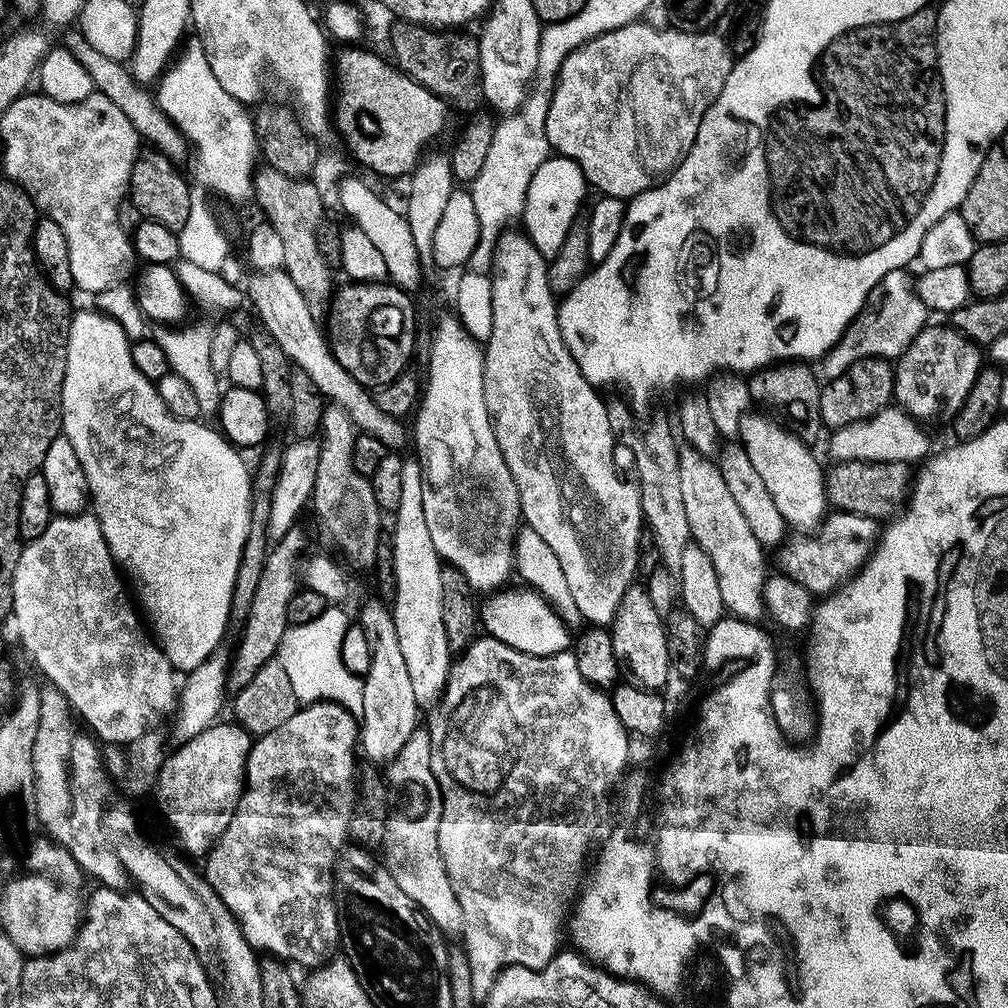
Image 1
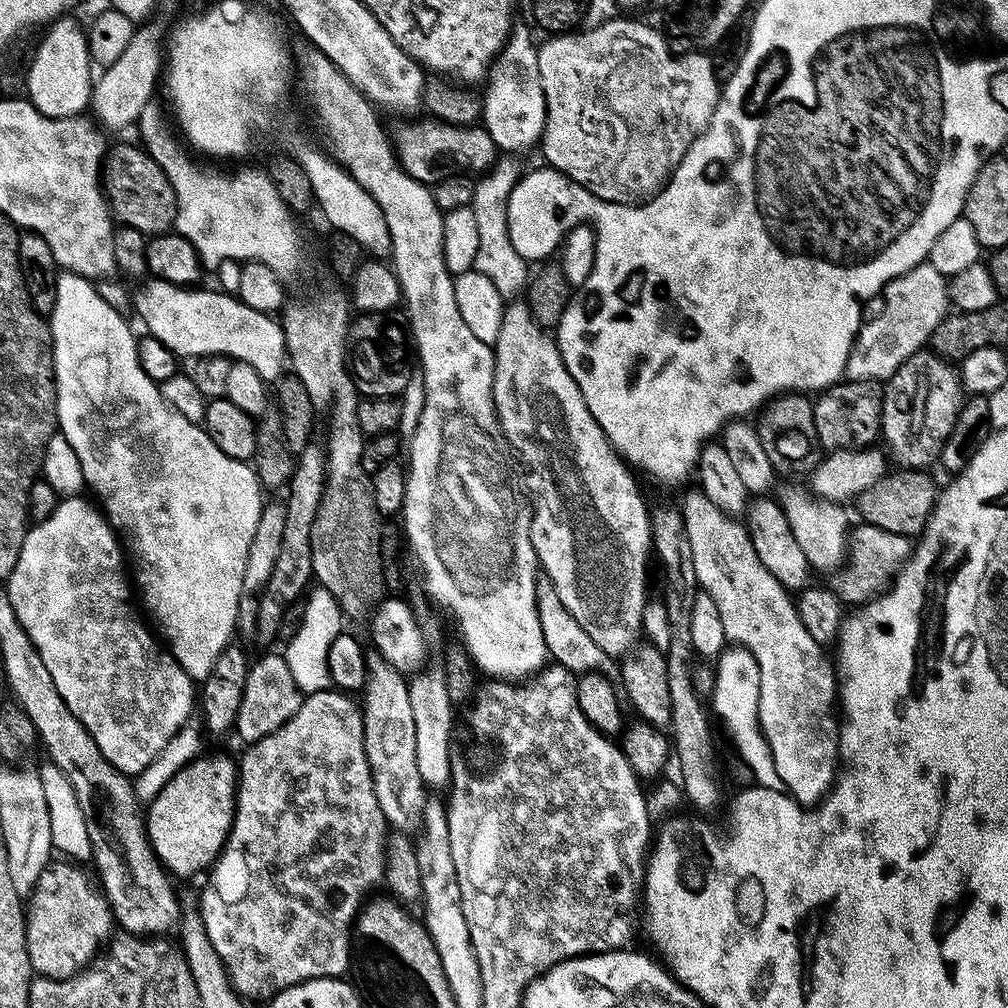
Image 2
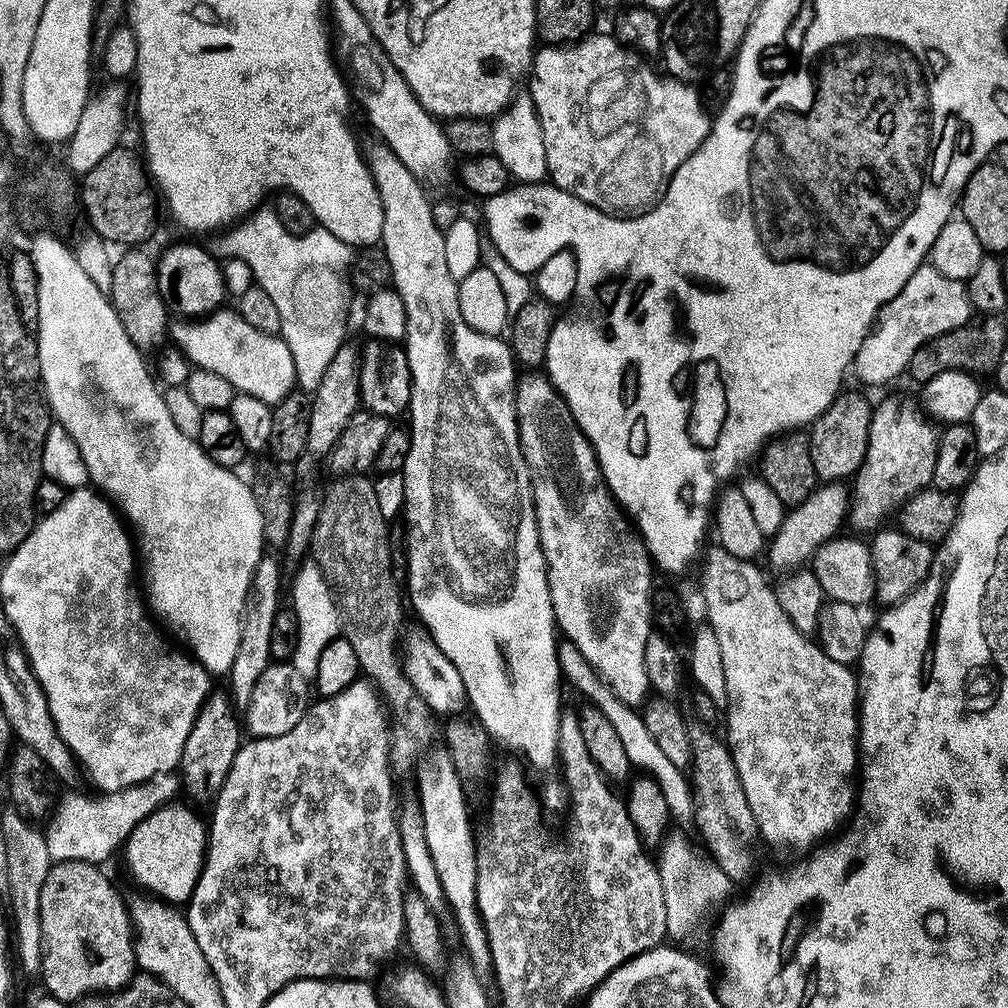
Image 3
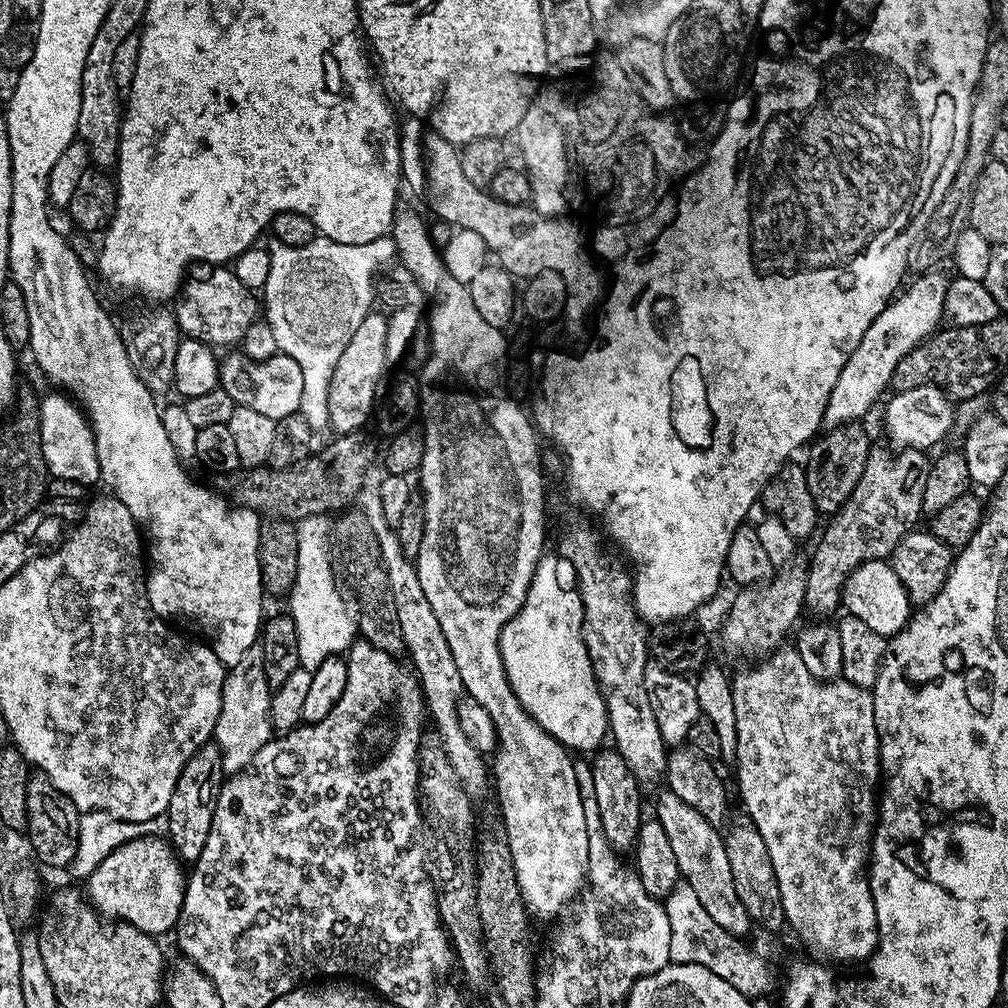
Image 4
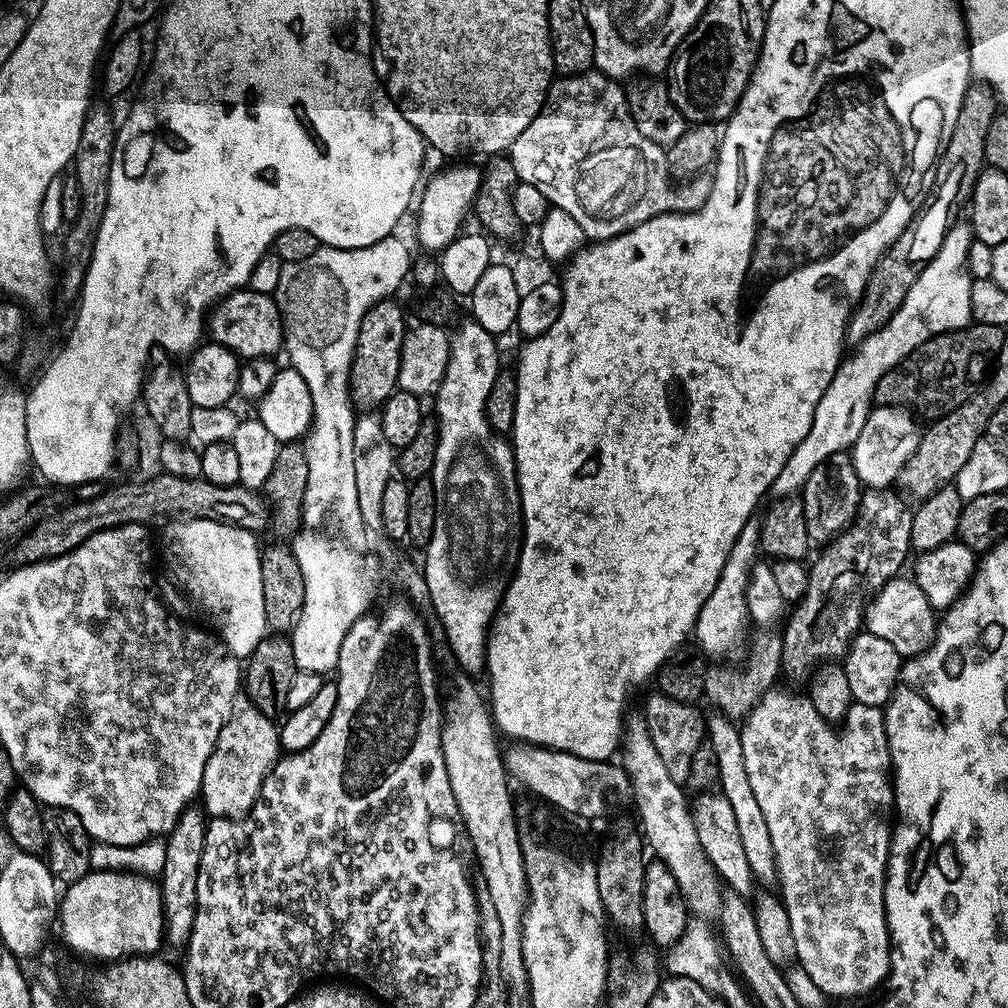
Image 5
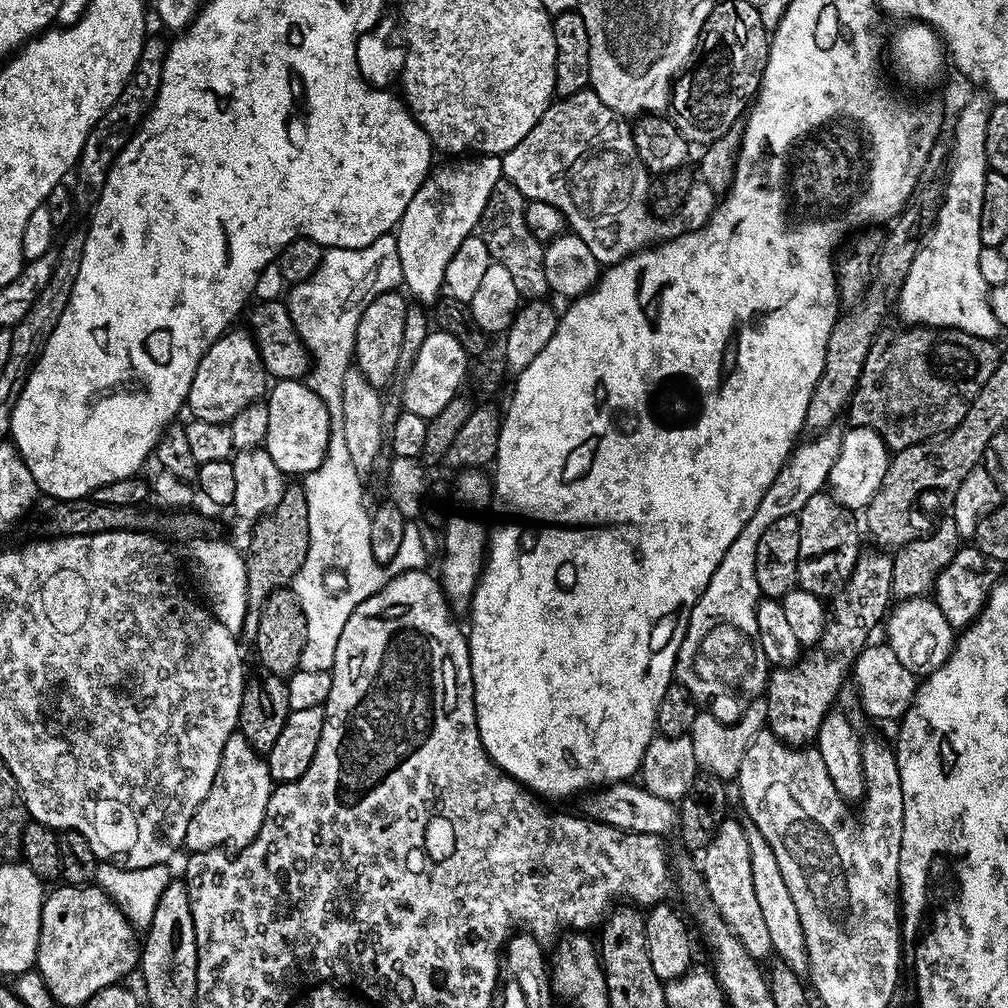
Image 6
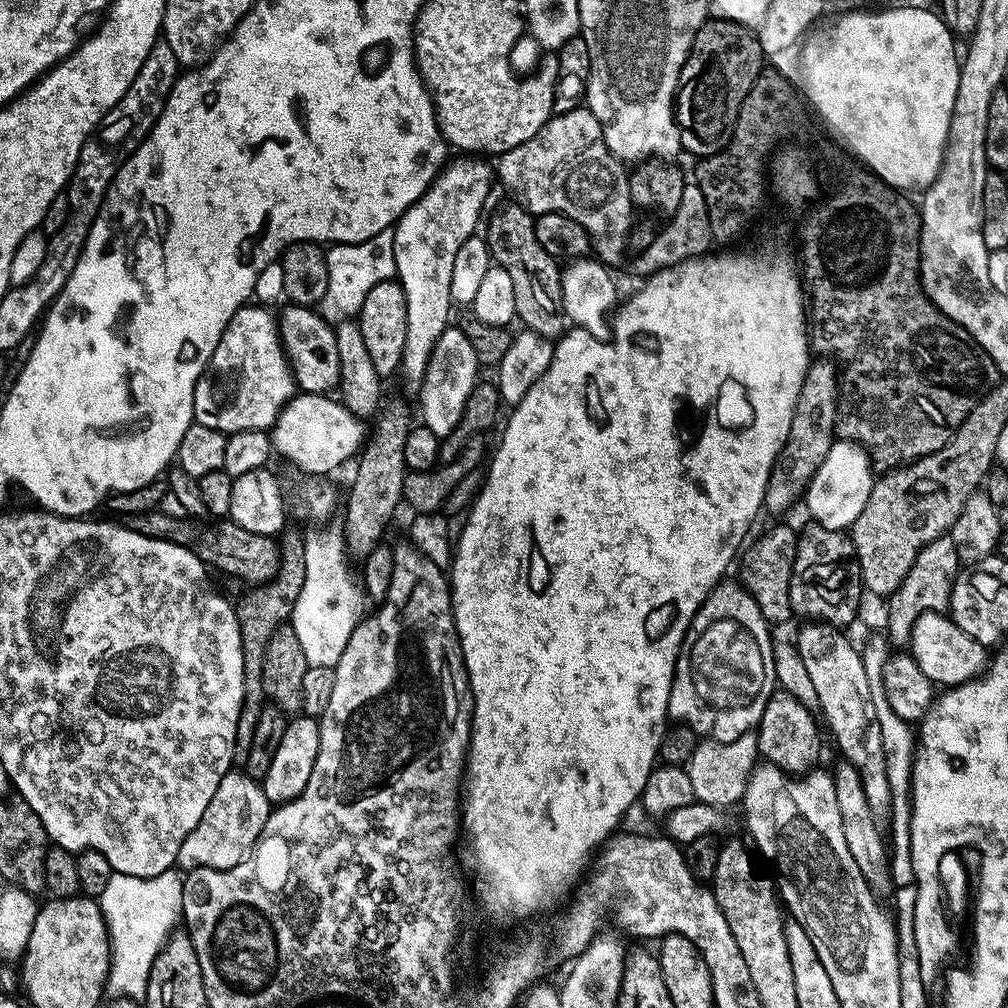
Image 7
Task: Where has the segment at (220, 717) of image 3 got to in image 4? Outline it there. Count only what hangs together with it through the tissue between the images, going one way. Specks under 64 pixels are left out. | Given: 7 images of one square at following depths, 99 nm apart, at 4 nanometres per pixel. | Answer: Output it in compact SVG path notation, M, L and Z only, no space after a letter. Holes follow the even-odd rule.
M212 742L203 744L190 758L190 762L186 762L182 774L178 774L174 794L170 794L168 803L169 832L166 836L181 861L195 862L202 854L202 846L206 846L206 838L210 838L214 810L225 779L220 749Z

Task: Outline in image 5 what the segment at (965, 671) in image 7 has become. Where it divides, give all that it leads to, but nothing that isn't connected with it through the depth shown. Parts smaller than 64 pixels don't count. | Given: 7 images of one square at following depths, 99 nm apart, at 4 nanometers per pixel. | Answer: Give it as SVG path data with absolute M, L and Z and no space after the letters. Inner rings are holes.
M901 574L886 582L879 592L867 601L864 610L863 627L870 634L878 634L878 638L886 638L894 650L898 650L901 658L915 658L927 652L936 639L937 613L926 602L926 594L916 585L915 579Z

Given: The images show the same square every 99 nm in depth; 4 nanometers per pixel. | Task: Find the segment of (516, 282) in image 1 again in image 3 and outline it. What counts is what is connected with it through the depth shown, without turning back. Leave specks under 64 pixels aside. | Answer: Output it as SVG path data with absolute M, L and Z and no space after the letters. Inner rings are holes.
M536 370L524 375L516 382L516 421L520 427L522 452L532 475L536 525L544 561L548 567L548 589L559 631L563 639L574 645L590 662L592 668L622 702L633 706L643 705L650 696L643 654L647 638L654 631L652 557L640 539L633 521L616 503L612 492L604 483L596 451L592 449L591 442L582 434L582 430L572 421L568 404L556 393L556 387L547 375Z

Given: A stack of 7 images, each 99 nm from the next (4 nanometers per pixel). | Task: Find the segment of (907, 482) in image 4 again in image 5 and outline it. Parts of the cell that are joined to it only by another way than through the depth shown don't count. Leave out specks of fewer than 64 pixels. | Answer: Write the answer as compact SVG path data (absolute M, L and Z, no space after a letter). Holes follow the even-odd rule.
M896 490L865 491L861 495L860 510L854 523L831 541L821 551L825 552L810 564L805 596L791 609L786 620L788 625L782 631L780 663L787 672L789 668L790 679L807 677L817 667L816 660L836 662L844 657L848 645L861 631L866 601L886 582L901 575L903 568L900 567L912 548L912 518L907 511L904 513L903 499L905 497Z

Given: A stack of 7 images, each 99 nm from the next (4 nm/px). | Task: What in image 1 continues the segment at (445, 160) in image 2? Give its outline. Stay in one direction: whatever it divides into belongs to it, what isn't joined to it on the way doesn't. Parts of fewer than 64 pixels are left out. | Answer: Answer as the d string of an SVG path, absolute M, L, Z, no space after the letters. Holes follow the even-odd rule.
M344 46L334 56L334 128L344 139L348 152L364 168L380 176L403 176L413 173L425 155L428 143L444 132L448 124L449 105L440 97L414 82L387 59L379 60L360 46Z

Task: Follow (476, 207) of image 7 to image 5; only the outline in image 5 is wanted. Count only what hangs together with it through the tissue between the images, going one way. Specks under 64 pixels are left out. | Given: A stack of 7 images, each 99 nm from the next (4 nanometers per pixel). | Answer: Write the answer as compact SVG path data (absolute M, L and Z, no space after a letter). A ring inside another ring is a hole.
M456 162L453 168L444 168L437 176L432 176L423 185L418 196L420 209L416 212L416 240L421 244L423 251L429 254L443 252L450 242L461 235L465 227L464 219L469 219L476 203L476 195L480 189L482 175L479 167L468 164L472 162ZM425 187L425 188L424 188ZM424 192L424 193L423 193ZM461 227L461 228L460 228Z

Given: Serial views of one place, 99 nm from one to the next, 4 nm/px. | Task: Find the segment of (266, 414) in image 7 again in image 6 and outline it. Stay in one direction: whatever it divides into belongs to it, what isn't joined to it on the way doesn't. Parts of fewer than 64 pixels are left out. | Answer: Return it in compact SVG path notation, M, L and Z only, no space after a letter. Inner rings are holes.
M229 330L210 345L202 362L198 362L194 382L190 382L187 411L192 411L191 415L202 422L228 424L242 409L265 395L264 380L264 362L260 359L260 351L256 349L256 341L247 331Z

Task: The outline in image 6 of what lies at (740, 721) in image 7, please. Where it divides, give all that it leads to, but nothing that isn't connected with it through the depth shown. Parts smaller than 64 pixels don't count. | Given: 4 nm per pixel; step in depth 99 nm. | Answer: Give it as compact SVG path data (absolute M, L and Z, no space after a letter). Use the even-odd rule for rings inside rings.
M833 426L819 434L813 435L813 440L797 443L793 453L788 457L788 463L782 465L774 482L766 490L762 502L758 502L758 510L750 514L750 522L730 542L730 550L722 554L722 562L718 562L718 570L710 574L710 582L706 590L698 598L698 602L692 607L692 613L688 619L688 629L682 638L682 646L676 655L676 670L674 673L678 684L688 691L697 705L703 706L711 712L714 718L718 718L724 724L732 724L748 707L759 699L768 687L770 665L766 654L762 650L762 642L759 640L758 619L755 618L756 604L762 599L760 587L756 581L754 570L754 558L758 552L758 542L762 542L762 534L778 518L795 516L828 484L828 475L838 460L840 447L844 441L844 432L839 427Z

